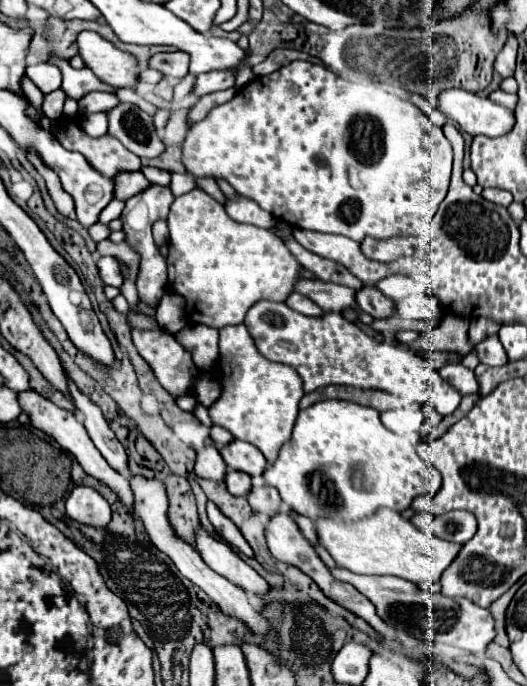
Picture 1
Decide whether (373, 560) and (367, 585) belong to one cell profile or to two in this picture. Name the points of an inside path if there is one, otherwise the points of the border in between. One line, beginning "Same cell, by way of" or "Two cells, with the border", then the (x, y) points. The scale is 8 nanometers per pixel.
Two cells, with the border (340, 567), (350, 570), (355, 574), (397, 576), (397, 578), (403, 578), (403, 580), (409, 580), (409, 582), (412, 582)

